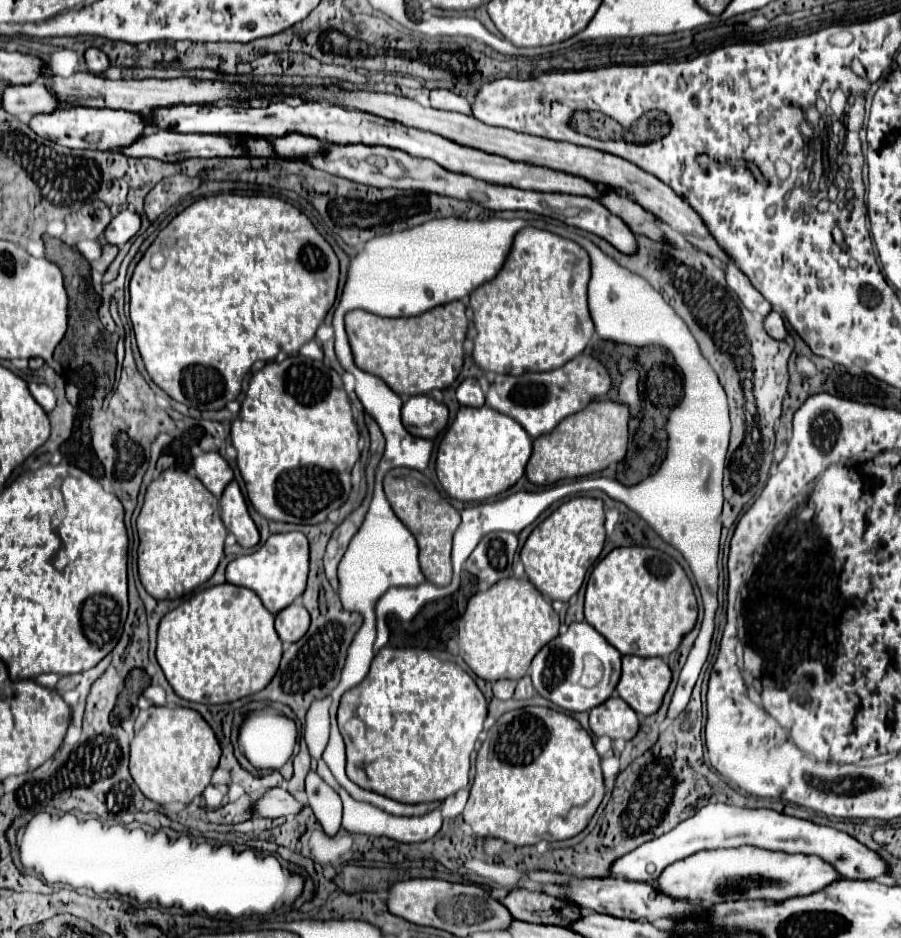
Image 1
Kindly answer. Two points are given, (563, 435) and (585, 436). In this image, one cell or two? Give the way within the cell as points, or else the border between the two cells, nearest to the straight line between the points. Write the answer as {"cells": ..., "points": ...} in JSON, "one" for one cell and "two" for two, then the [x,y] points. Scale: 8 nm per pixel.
{"cells":"one","points":[[574,438]]}

